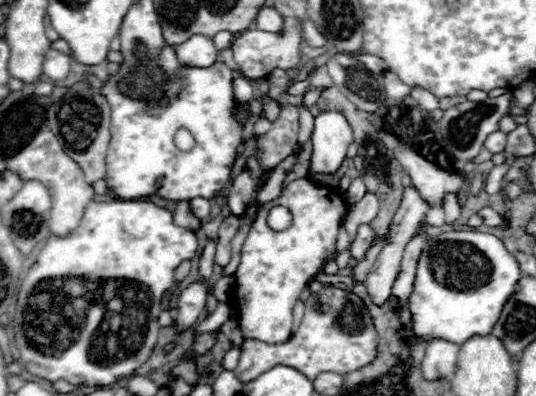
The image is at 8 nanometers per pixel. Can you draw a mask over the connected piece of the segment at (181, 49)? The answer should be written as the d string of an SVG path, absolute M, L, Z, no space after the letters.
M200 34L192 36L188 42L180 44L174 48L178 62L182 66L192 66L192 68L206 68L216 62L218 50L214 48L214 42L210 38L204 38Z

